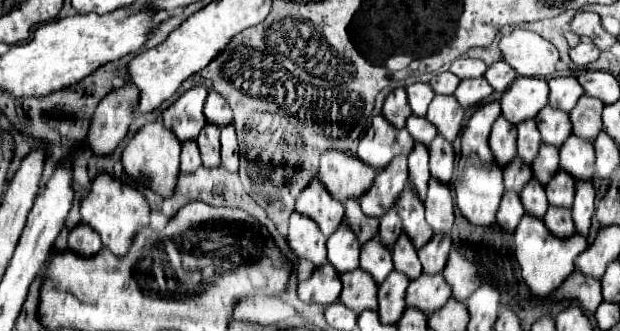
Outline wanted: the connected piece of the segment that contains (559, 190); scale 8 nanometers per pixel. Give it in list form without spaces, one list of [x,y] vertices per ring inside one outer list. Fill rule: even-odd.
[[[560,161],[558,168],[552,179],[546,184],[546,196],[550,206],[560,206],[560,208],[570,208],[574,200],[574,178],[570,178],[562,168]]]

